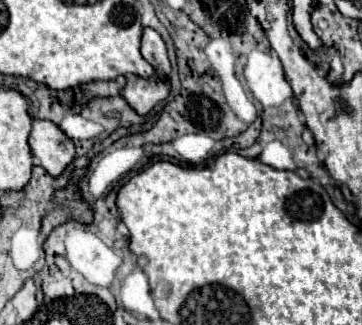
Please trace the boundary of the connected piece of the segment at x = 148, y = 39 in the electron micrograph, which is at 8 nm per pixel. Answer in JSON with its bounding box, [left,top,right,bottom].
[142,27,170,81]

